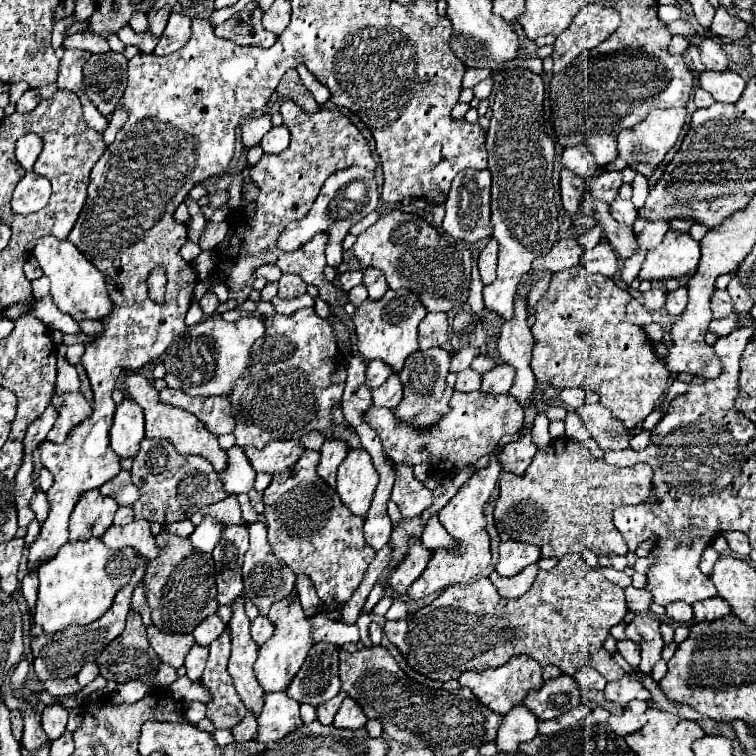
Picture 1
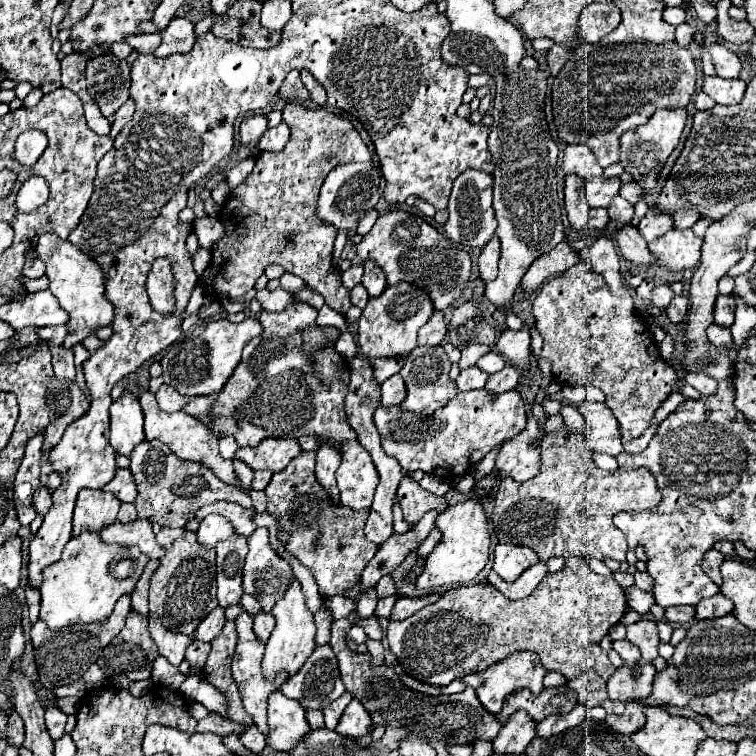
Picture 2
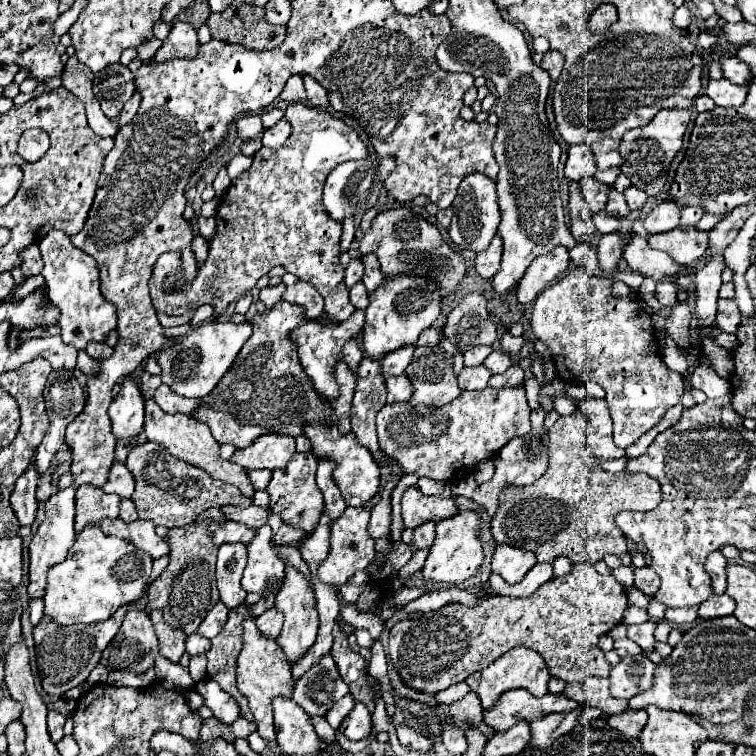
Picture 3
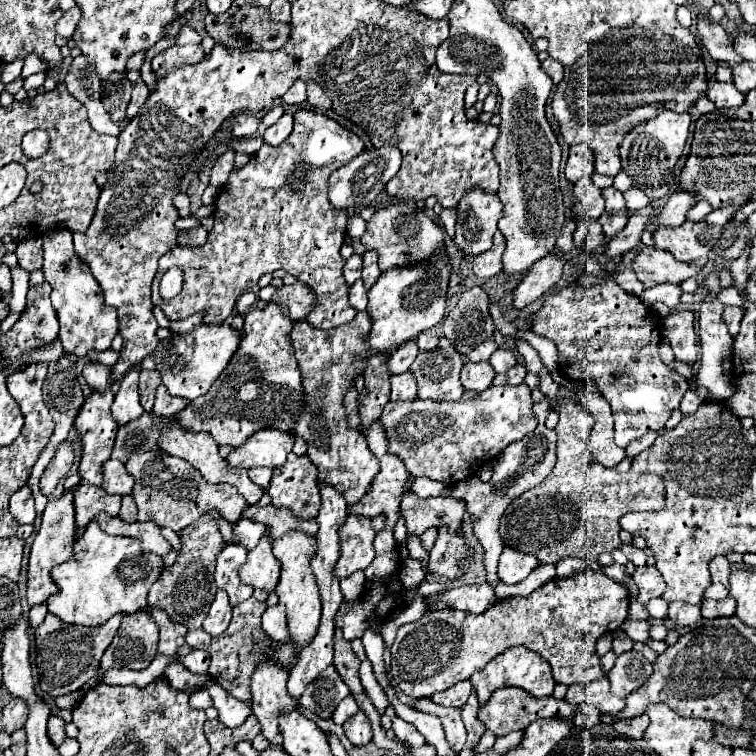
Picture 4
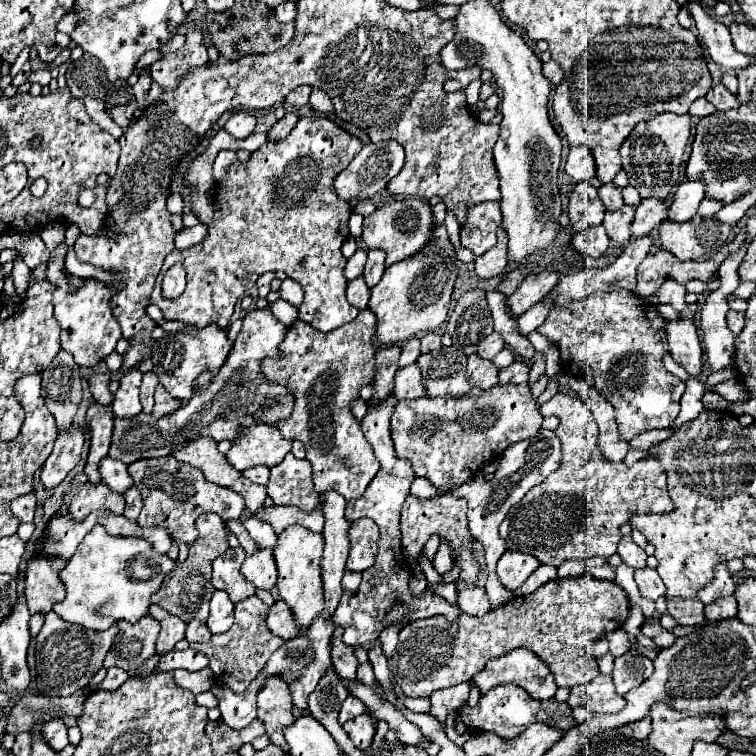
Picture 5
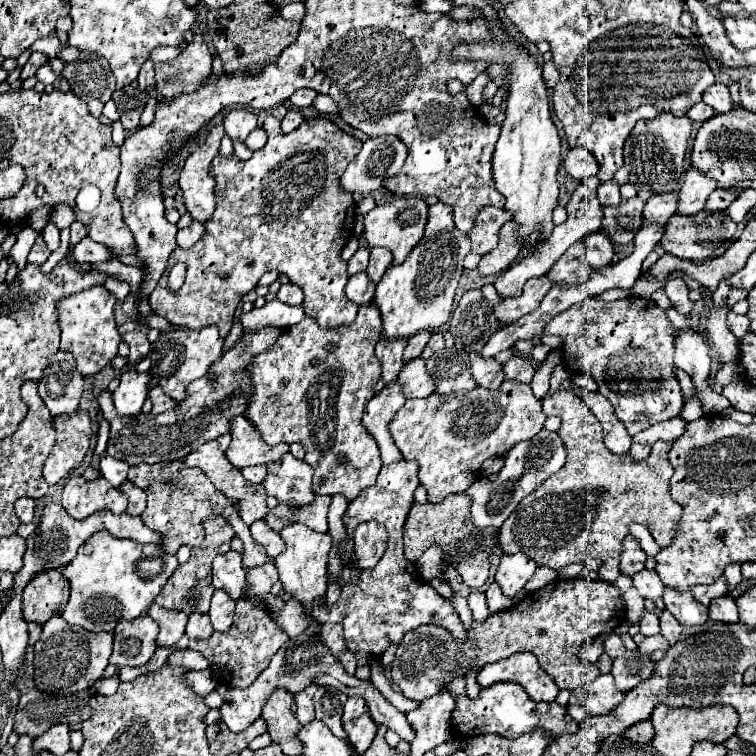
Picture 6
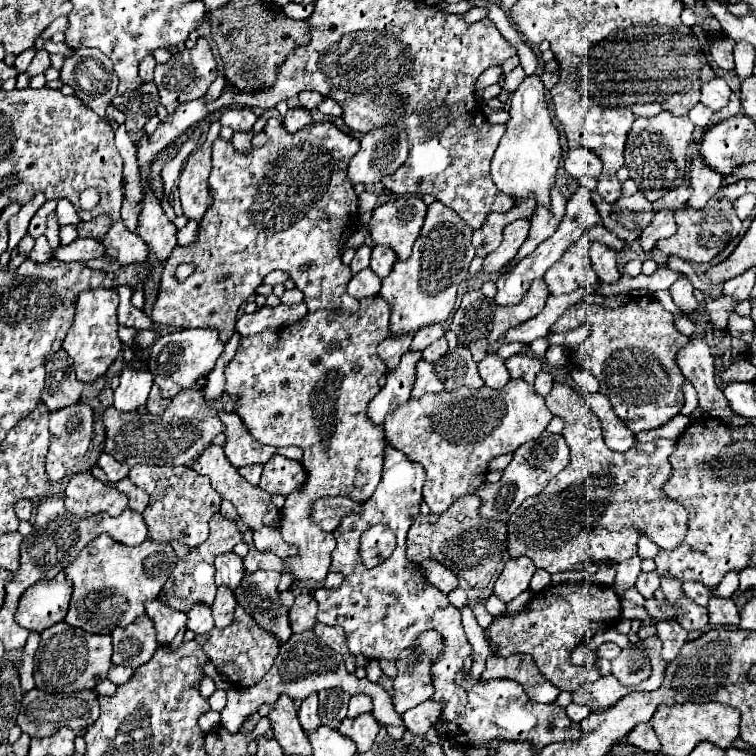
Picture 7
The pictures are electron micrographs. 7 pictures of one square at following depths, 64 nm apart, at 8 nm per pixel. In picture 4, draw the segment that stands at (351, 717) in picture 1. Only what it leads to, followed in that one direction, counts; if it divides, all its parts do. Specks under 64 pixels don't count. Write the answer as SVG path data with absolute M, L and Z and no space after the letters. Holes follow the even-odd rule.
M360 710L356 712L356 716L348 718L344 724L344 734L348 736L348 740L354 744L354 746L364 746L372 740L372 728L370 728L370 722L366 718L366 714Z

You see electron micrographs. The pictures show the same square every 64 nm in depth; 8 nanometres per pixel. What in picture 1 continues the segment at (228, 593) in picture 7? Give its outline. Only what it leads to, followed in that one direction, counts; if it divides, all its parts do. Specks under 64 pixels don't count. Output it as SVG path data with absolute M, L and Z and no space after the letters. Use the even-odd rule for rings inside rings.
M214 612L214 614L208 616L206 620L202 620L202 622L198 624L198 628L194 628L192 636L196 638L198 644L208 646L208 644L212 644L212 642L224 632L224 628L226 628L226 624L224 624L224 622L218 618L218 614Z

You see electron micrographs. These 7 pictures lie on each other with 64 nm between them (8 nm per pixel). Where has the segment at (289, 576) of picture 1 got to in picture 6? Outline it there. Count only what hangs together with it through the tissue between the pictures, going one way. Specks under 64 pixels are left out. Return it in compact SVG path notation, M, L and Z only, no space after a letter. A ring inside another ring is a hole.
M268 562L268 564L248 570L248 574L246 574L248 594L246 596L250 596L250 598L252 596L258 596L258 598L266 596L276 580L278 580L278 570L276 570L274 562Z

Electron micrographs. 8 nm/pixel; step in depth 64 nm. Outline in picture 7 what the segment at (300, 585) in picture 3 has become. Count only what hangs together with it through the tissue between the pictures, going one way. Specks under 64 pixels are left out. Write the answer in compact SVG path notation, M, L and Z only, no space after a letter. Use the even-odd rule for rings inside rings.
M372 296L372 298L362 298L360 302L360 308L356 312L330 312L330 310L316 310L316 312L308 312L302 320L290 324L290 326L280 326L280 328L268 328L268 330L262 330L260 334L256 336L248 336L248 338L240 338L240 344L238 344L238 350L236 350L236 356L232 358L232 362L228 364L226 368L226 388L224 392L228 396L234 396L236 398L236 412L238 416L242 418L242 422L246 424L248 432L252 434L254 440L258 440L260 444L270 444L270 446L300 446L304 456L300 460L300 464L304 466L306 470L306 482L300 490L292 492L288 498L286 498L286 504L282 508L282 514L284 514L284 522L280 524L280 532L282 532L282 538L288 542L288 544L294 544L300 548L300 556L294 556L294 558L288 558L284 560L284 566L288 572L292 572L296 576L296 580L324 580L326 574L328 574L328 568L330 568L330 554L332 550L336 548L336 538L334 534L328 534L324 532L322 528L314 528L314 520L308 518L314 502L318 498L330 498L330 496L346 496L350 500L358 500L358 502L366 502L378 482L380 482L380 474L382 474L382 466L384 466L384 450L386 450L386 438L384 438L384 432L380 430L378 424L374 424L370 418L368 418L368 402L378 394L380 386L378 386L378 378L386 372L386 364L382 362L382 358L378 356L376 348L378 344L390 336L390 306L388 302L382 298L382 296Z

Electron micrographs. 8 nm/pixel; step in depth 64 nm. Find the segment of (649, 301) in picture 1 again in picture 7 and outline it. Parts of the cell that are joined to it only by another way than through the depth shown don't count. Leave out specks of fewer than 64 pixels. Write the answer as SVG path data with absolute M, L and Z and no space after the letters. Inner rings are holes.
M678 278L672 288L670 288L670 294L674 298L674 304L682 310L682 312L694 312L696 306L698 306L698 300L694 296L694 288L690 284L688 278Z

